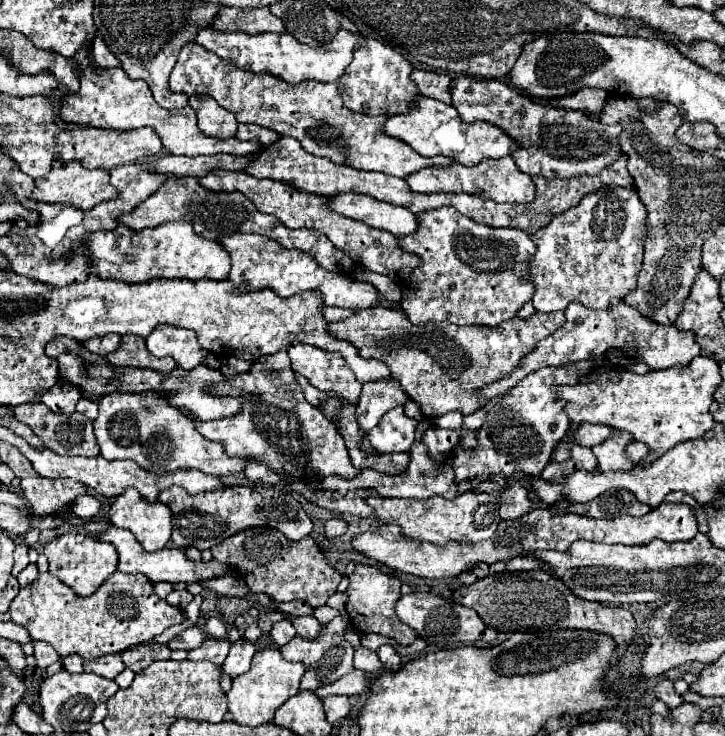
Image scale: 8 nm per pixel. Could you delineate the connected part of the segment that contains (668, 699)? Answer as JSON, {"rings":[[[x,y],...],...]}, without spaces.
{"rings":[[[660,680],[656,686],[654,686],[654,694],[658,700],[662,700],[668,708],[674,708],[674,706],[680,706],[684,700],[680,694],[676,694],[674,690],[674,684],[672,680]]]}

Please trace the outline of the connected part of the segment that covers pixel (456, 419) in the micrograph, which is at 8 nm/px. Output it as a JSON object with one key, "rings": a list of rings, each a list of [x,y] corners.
{"rings":[[[446,412],[444,416],[440,416],[436,420],[436,424],[440,428],[450,428],[450,430],[458,430],[462,426],[462,412]]]}

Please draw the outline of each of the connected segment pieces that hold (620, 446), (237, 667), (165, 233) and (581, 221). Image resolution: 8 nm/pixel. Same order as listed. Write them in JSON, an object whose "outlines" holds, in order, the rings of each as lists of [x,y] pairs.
{"outlines":[[[[616,430],[606,438],[606,442],[598,444],[592,448],[596,460],[598,460],[598,470],[630,470],[634,468],[634,462],[626,456],[626,446],[634,442],[634,436],[624,430]]],[[[240,638],[238,642],[234,642],[230,646],[230,654],[222,664],[224,672],[228,676],[232,676],[232,678],[248,672],[250,670],[250,660],[252,660],[254,654],[256,654],[256,646],[252,642],[248,642],[248,640]]],[[[168,222],[154,230],[142,230],[138,234],[130,234],[126,226],[118,226],[112,232],[94,232],[88,236],[90,244],[90,262],[92,274],[100,274],[102,278],[112,278],[126,284],[140,284],[152,278],[214,278],[226,280],[230,270],[230,256],[222,246],[214,240],[200,238],[190,222]]],[[[604,186],[592,194],[586,194],[580,200],[580,206],[554,216],[546,228],[534,232],[530,238],[536,244],[536,252],[528,262],[528,272],[534,282],[532,302],[538,312],[564,312],[570,302],[580,302],[582,306],[594,310],[606,310],[610,308],[612,298],[624,298],[636,286],[644,256],[646,208],[638,198],[636,186]]]]}

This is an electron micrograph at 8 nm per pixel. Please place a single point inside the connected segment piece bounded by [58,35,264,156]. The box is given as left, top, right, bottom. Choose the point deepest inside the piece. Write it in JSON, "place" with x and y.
{"place":[108,99]}

